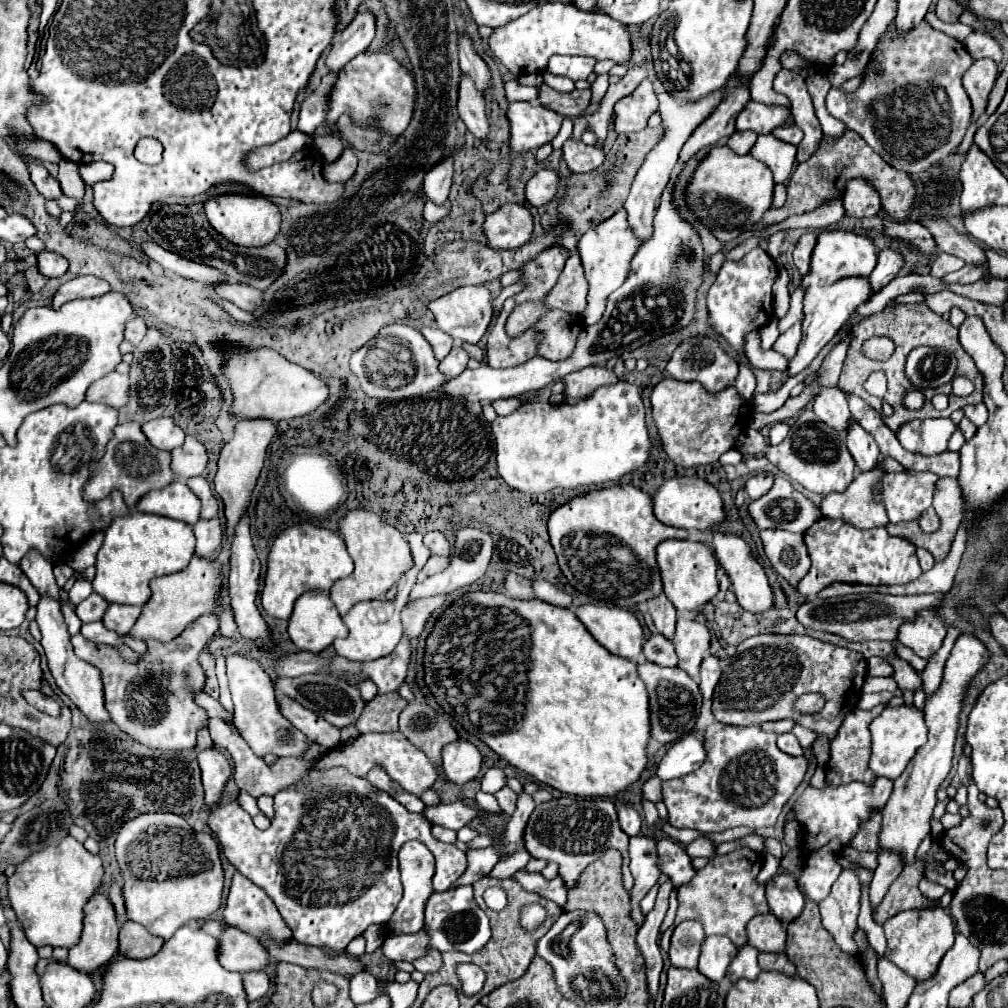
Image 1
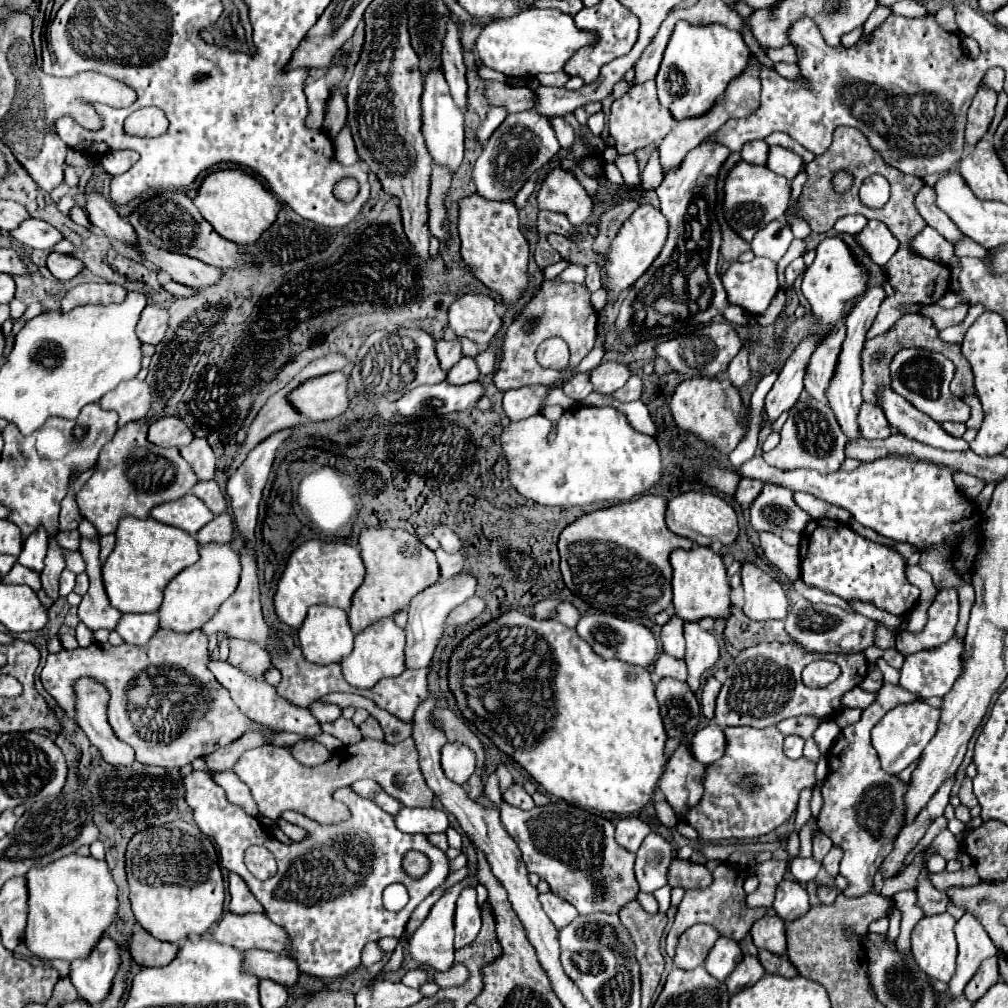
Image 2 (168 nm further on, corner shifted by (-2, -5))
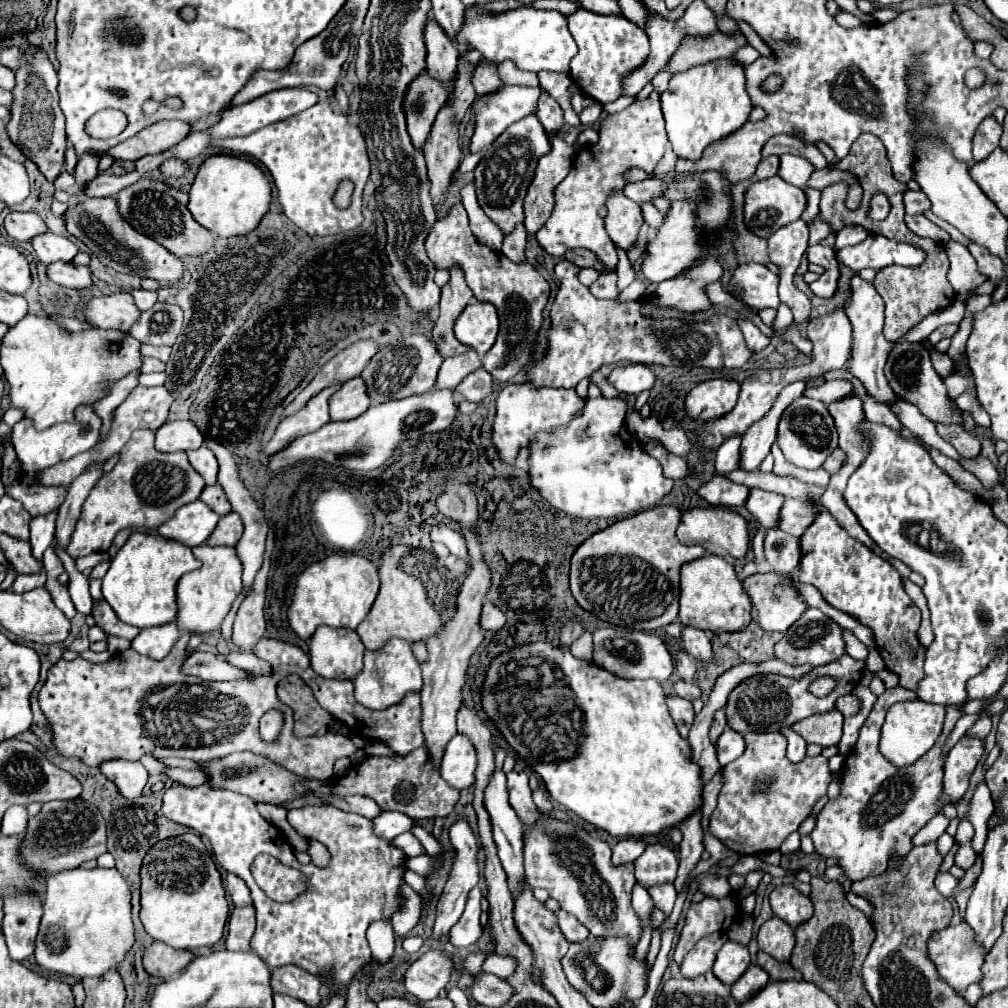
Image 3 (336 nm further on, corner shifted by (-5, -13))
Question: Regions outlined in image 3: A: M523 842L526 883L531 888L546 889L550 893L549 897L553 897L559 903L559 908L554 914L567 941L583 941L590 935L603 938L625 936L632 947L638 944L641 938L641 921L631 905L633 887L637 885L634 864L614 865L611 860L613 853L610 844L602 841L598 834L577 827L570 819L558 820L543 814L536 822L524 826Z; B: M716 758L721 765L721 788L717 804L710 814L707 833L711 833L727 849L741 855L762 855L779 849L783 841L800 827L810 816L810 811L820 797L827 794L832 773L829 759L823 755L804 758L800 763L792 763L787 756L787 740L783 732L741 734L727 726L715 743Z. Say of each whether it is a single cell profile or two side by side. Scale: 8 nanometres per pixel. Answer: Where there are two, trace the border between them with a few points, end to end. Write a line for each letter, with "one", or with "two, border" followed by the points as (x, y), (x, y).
A: two, border (559, 908), (573, 914), (587, 928), (590, 934)
B: two, border (743, 734), (742, 738), (745, 749), (739, 756), (721, 768)

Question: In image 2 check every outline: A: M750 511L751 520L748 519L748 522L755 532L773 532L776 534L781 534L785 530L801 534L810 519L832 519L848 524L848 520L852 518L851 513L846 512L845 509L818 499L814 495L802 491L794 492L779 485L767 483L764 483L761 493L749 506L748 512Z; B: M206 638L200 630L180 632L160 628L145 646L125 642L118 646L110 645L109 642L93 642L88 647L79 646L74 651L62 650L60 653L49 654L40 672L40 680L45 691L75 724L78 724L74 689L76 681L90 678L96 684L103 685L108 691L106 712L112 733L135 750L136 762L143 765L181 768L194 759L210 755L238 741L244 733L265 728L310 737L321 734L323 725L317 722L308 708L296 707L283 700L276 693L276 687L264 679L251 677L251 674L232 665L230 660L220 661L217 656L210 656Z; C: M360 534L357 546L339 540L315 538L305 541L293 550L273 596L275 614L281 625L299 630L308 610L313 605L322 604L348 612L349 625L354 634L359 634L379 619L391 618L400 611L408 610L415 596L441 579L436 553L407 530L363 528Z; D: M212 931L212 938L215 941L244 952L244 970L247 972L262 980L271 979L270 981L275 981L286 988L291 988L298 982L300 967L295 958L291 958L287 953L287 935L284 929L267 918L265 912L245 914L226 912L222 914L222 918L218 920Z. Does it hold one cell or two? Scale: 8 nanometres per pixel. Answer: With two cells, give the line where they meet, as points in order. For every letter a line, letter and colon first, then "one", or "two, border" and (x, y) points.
A: two, border (793, 491), (792, 498), (794, 502), (811, 518)
B: two, border (211, 656), (206, 666), (216, 680), (247, 716), (262, 722), (266, 727)
C: two, border (357, 545), (364, 565), (365, 575), (362, 583), (352, 596), (348, 611)
D: two, border (244, 952), (255, 948), (286, 953)

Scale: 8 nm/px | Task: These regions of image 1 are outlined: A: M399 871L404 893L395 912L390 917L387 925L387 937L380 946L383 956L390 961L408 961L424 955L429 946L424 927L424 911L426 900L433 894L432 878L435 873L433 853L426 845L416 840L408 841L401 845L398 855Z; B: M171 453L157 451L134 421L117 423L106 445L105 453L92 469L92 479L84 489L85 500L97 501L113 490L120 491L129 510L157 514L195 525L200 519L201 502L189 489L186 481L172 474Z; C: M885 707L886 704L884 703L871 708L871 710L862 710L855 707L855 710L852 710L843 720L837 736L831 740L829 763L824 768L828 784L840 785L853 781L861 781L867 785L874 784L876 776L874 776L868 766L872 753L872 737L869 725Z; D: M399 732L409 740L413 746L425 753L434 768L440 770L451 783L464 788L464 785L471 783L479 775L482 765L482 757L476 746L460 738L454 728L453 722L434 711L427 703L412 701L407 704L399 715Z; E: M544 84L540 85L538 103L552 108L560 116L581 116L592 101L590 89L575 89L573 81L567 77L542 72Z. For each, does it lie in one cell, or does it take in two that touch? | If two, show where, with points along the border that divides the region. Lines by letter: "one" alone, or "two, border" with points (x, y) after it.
A: two, border (422, 929), (412, 934), (387, 934)
B: two, border (176, 479), (173, 479), (163, 487), (147, 491), (136, 502), (133, 506), (134, 508)
C: one
D: two, border (459, 738), (449, 742), (442, 749), (440, 770)
E: two, border (544, 83), (562, 92), (575, 90)

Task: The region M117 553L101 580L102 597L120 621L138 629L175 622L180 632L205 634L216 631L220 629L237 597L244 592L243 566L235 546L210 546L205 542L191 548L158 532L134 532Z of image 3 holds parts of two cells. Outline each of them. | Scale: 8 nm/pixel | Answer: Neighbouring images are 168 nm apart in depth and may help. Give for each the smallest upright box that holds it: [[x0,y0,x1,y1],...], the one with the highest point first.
[[101,532,201,629],[176,543,243,634]]

